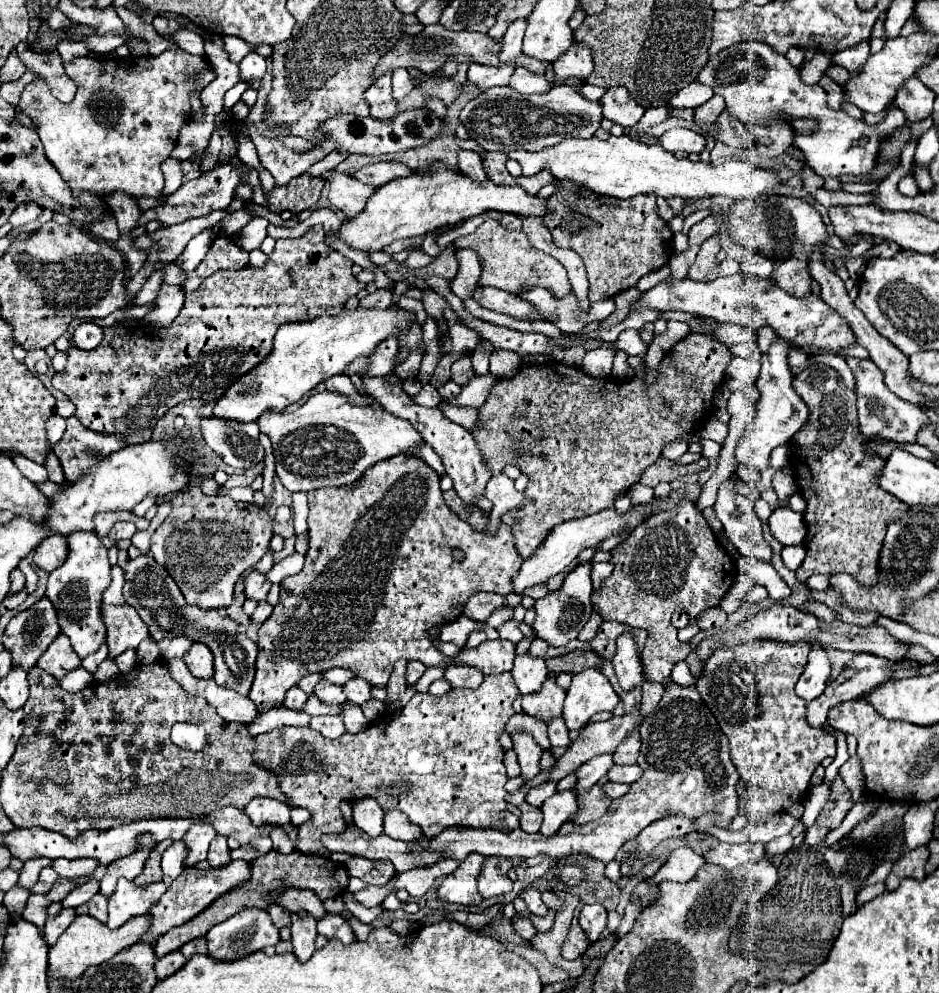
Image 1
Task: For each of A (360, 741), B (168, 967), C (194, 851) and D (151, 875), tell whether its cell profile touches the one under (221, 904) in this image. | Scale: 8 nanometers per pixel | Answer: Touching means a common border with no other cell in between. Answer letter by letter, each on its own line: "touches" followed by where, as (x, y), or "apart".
A: touches (310, 854)
B: touches (169, 953)
C: apart
D: apart

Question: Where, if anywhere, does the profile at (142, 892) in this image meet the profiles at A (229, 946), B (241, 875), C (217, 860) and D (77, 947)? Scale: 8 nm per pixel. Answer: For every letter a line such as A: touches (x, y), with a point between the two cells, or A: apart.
A: apart
B: touches (157, 901)
C: apart
D: touches (124, 922)

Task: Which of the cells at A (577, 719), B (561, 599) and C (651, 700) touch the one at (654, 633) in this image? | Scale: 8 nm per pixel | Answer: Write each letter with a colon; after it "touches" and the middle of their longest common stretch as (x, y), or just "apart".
A: apart
B: touches (591, 602)
C: touches (652, 682)

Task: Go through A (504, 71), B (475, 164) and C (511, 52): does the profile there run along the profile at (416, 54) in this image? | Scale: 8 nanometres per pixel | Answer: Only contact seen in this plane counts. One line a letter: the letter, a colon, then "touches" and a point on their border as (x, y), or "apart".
A: touches (485, 64)
B: apart
C: touches (496, 54)

